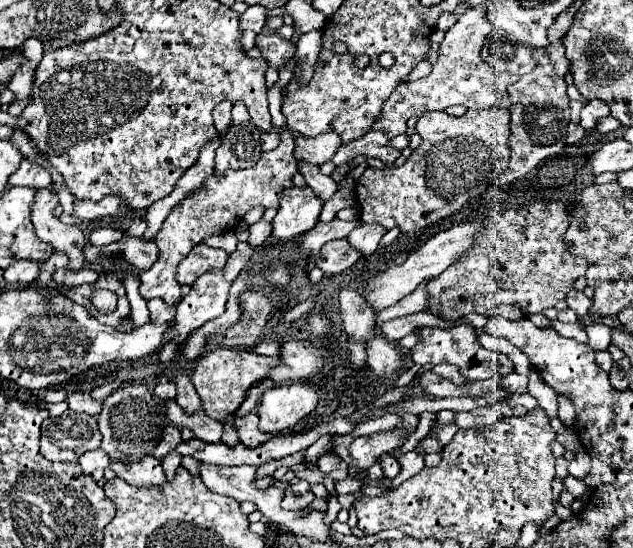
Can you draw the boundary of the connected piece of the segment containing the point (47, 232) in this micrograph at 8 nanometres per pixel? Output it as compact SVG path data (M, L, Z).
M38 189L32 203L30 219L36 227L40 241L52 243L54 251L62 251L68 255L70 259L68 267L80 269L84 265L84 253L82 253L86 245L84 231L76 225L64 225L60 219L56 219L52 213L56 205L58 197L50 189Z

